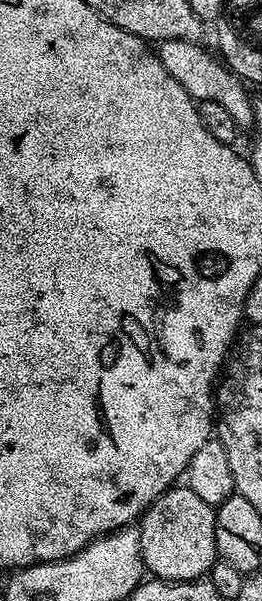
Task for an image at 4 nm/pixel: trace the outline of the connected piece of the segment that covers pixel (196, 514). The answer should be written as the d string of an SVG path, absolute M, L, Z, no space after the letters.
M172 487L149 506L138 522L144 570L152 578L174 583L206 578L215 566L215 509L190 487Z

